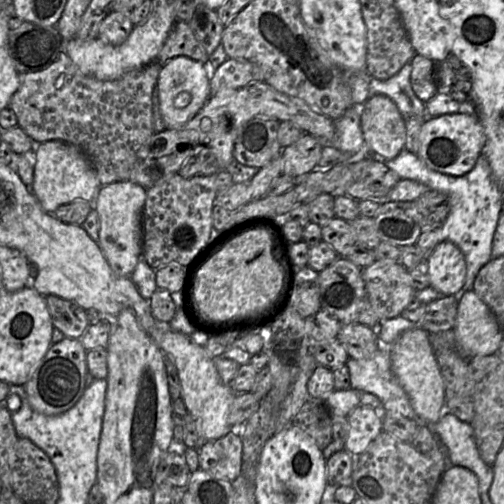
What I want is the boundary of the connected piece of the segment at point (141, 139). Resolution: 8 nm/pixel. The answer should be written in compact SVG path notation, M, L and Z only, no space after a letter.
M60 52L48 68L38 72L19 73L20 85L11 97L8 108L16 114L17 126L35 144L58 140L80 148L94 166L101 186L128 181L136 161L137 151L155 134L152 93L162 65L165 64L152 62L142 68L131 69L119 79L102 81L83 74L67 53Z

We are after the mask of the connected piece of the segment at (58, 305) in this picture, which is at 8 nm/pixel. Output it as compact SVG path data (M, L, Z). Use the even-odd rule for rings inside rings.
M58 296L44 297L53 327L67 338L80 339L90 325L85 309Z

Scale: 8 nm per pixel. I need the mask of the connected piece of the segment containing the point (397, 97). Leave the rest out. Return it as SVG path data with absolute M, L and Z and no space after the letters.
M408 62L387 80L372 78L369 84L369 97L374 95L389 97L405 120L410 117L427 119L426 103L420 100L412 89L411 71L412 65Z

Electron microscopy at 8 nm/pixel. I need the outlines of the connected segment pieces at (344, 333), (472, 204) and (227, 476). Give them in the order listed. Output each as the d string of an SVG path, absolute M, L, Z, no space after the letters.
M359 323L342 325L337 339L348 357L356 360L371 358L378 348L377 335L370 327Z
M403 149L396 158L384 163L401 179L418 181L430 190L444 193L449 197L450 212L441 230L444 239L453 242L465 256L465 282L463 287L452 295L459 302L466 292L473 290L478 272L491 260L493 238L499 216L503 211L503 191L493 177L487 158L481 154L473 169L463 176L452 176L432 170L416 154L406 149Z
M234 431L205 442L199 449L199 468L215 478L234 481L241 472L242 440Z

